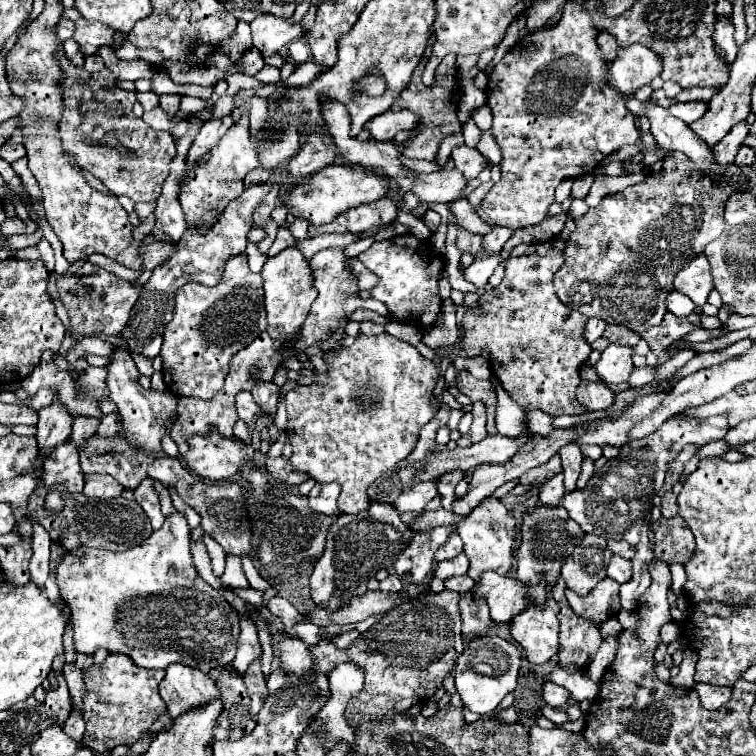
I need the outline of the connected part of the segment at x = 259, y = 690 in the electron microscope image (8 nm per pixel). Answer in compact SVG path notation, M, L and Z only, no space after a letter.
M253 662L253 666L243 676L247 694L251 698L251 718L255 720L259 714L259 708L265 704L265 678L261 672L261 662Z

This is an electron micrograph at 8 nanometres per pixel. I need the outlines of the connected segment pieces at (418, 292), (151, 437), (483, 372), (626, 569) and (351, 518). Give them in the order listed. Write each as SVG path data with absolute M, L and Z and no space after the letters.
M411 234L395 236L391 240L375 242L367 252L357 256L371 272L379 276L379 284L371 290L371 296L387 304L389 314L405 324L421 326L427 330L435 324L437 314L441 312L439 296L439 278L443 274L443 260L439 252L427 240L419 240Z
M115 346L115 352L111 354L111 360L107 364L107 388L109 388L109 398L119 408L123 428L127 432L129 442L133 442L133 446L141 446L143 450L161 452L161 438L165 434L169 434L169 428L165 426L165 422L175 412L177 398L171 392L145 390L139 384L139 370L137 370L133 358L121 346Z
M457 356L457 358L455 358L451 364L455 366L455 370L457 370L457 372L461 372L461 370L467 370L478 379L489 379L492 374L490 363L480 356Z
M613 556L611 558L611 562L607 566L607 576L609 578L613 578L619 584L625 584L625 582L631 580L631 574L633 572L631 572L631 562L629 560L625 560L621 556Z
M375 502L367 512L341 514L329 530L325 554L315 562L315 570L309 580L311 600L329 612L337 612L341 606L347 606L351 598L365 594L367 580L379 570L393 570L397 556L409 546L411 536L413 530L401 522L389 504Z

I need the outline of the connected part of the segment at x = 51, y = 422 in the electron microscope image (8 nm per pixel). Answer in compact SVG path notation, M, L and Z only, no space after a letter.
M55 400L49 408L39 410L39 422L37 422L39 454L49 454L53 446L65 442L71 434L71 426L73 426L73 416L69 414L63 402Z

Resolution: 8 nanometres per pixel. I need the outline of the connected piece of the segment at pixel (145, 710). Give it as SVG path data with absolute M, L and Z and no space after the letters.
M109 654L103 664L91 664L83 670L85 698L83 720L87 724L83 746L97 752L109 752L115 746L133 746L149 726L167 712L163 698L159 696L159 682L165 678L165 670L147 670L133 664L125 654Z

